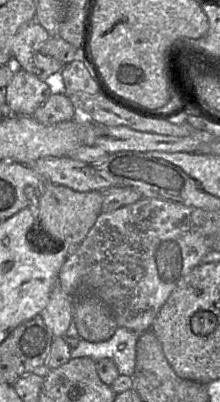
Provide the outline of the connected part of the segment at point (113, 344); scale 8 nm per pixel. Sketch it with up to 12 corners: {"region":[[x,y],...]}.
{"region":[[117,324],[105,342],[80,339],[71,358],[111,359],[133,380],[138,334]]}

